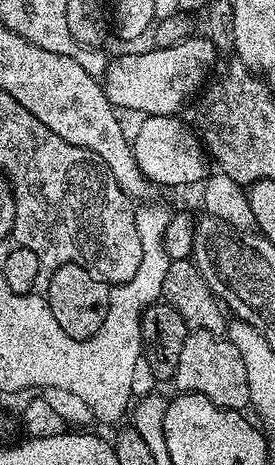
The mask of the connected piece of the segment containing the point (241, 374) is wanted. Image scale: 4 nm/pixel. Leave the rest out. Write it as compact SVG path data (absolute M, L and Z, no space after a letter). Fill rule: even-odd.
M190 330L179 355L179 368L175 368L172 385L187 394L207 396L215 405L228 410L244 411L250 405L247 369L235 344L228 337L202 330Z

